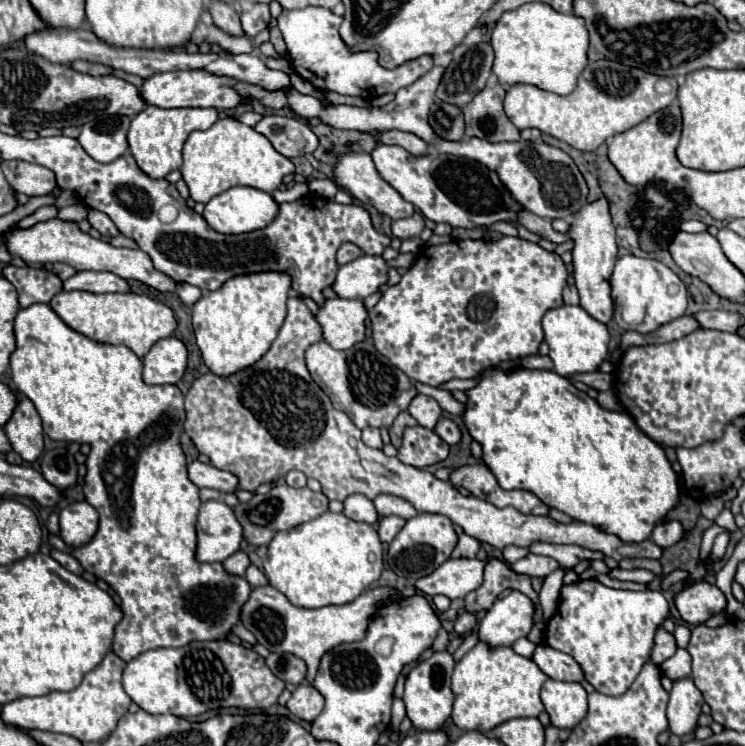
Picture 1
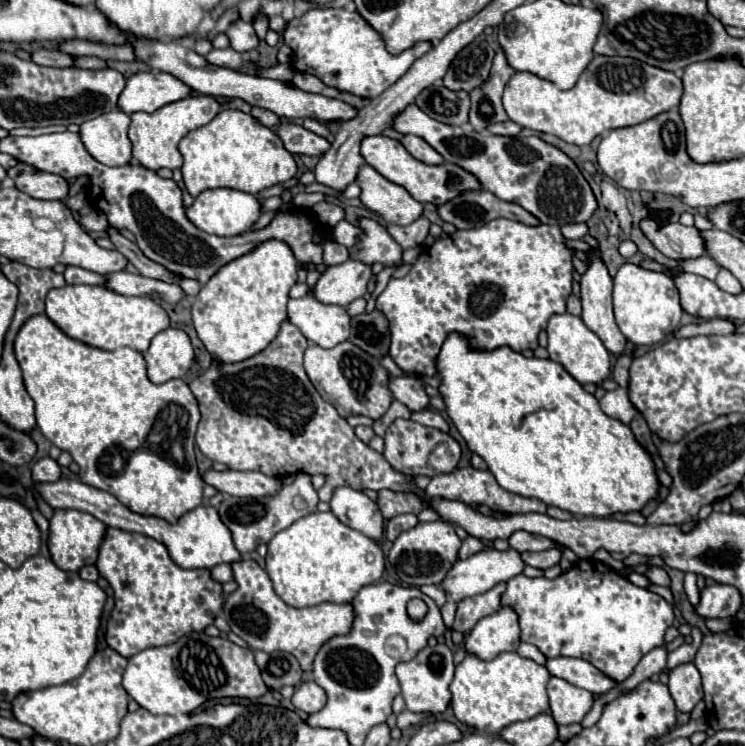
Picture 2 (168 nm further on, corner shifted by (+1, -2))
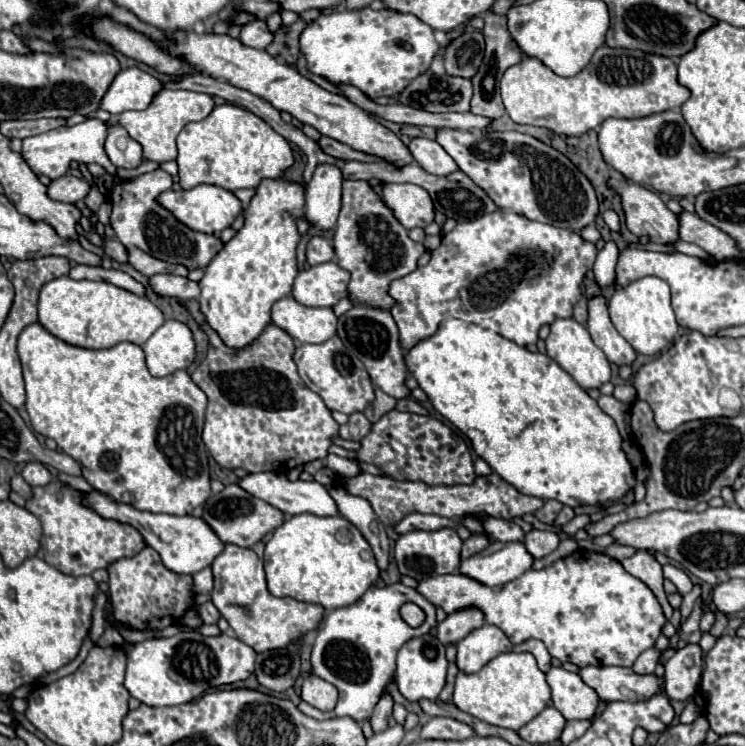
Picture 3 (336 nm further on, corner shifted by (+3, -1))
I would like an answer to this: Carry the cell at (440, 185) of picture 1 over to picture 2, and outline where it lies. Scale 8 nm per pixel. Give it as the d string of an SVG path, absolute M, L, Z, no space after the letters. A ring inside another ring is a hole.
M383 135L365 137L363 143L361 143L361 155L363 155L365 163L371 165L385 179L389 179L391 183L397 183L403 189L407 189L407 193L415 201L431 203L435 207L441 207L441 205L461 197L461 193L465 193L465 191L479 191L481 189L481 183L477 181L477 177L473 177L473 173L461 169L459 165L447 163L447 161L441 163L441 165L427 165L427 163L417 161L415 157L411 157L399 141L383 137Z

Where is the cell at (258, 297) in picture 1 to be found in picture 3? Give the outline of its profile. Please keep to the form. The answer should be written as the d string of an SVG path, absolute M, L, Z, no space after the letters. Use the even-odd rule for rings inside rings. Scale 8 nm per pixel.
M267 178L255 188L249 206L243 210L243 228L217 252L211 264L205 268L205 276L199 282L201 312L207 316L209 326L223 338L231 348L243 348L251 344L271 322L271 306L291 292L293 280L297 276L297 256L295 248L301 240L297 230L297 218L305 212L305 188L303 184L289 182L285 178Z

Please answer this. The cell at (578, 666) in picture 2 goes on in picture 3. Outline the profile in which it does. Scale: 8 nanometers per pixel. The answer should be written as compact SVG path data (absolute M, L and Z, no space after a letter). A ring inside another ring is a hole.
M585 666L579 674L605 702L639 702L663 694L663 678L655 674L635 674L631 668Z

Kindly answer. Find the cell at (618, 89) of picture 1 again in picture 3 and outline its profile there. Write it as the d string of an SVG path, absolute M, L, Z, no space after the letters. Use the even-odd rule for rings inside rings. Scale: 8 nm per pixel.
M601 46L593 54L591 62L577 76L571 78L557 76L555 72L551 72L551 68L547 68L539 58L533 56L525 56L519 64L511 66L501 78L501 98L513 122L543 126L553 130L555 134L565 136L581 136L587 130L599 128L605 118L643 118L657 112L679 108L689 98L689 94L691 92L677 82L677 66L671 58L609 46Z

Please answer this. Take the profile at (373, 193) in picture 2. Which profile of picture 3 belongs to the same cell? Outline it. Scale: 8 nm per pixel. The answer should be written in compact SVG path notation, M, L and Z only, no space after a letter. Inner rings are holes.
M385 184L383 200L407 228L425 228L435 220L435 208L429 192L415 184Z

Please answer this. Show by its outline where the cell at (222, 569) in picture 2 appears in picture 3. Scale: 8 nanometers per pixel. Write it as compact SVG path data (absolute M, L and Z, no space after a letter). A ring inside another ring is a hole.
M203 568L193 576L193 592L195 594L209 594L213 590L213 574L211 568Z

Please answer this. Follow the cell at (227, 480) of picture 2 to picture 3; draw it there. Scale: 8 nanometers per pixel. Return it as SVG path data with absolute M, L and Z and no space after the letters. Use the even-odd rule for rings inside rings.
M261 472L261 474L249 474L245 478L241 478L239 486L243 490L247 490L249 494L265 500L267 504L271 504L273 508L281 510L285 516L295 516L295 514L315 514L315 516L337 516L337 504L331 498L331 494L327 492L327 488L315 480L305 482L305 480L287 480L283 474L275 474L275 472Z

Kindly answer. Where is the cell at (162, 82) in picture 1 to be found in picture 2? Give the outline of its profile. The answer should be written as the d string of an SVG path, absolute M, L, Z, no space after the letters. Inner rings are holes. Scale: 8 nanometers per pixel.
M145 71L127 79L127 85L119 97L119 109L125 113L153 113L159 107L191 97L191 93L193 91L171 73Z

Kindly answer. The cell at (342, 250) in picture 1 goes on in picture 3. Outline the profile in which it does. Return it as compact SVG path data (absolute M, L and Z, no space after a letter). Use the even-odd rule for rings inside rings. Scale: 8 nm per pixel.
M311 236L307 244L307 264L317 266L335 258L335 250L331 248L329 240L323 236Z

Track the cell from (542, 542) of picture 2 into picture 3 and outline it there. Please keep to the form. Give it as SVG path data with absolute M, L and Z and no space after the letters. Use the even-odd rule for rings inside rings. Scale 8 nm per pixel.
M487 516L481 520L483 530L489 538L495 538L499 542L521 542L525 532L511 520L503 520L503 518L493 518Z

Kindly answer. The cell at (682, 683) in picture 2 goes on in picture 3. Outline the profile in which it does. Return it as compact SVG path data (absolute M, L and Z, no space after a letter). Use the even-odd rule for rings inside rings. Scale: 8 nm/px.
M687 644L665 664L665 692L671 700L687 700L697 692L703 670L703 650L699 644Z

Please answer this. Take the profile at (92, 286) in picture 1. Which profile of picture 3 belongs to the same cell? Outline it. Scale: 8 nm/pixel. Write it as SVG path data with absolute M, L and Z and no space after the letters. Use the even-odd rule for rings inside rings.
M155 274L149 280L151 280L153 290L161 296L171 296L177 300L197 300L199 298L199 284L189 278L175 276L175 274Z

